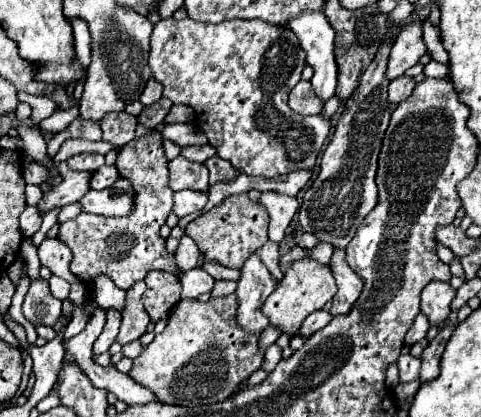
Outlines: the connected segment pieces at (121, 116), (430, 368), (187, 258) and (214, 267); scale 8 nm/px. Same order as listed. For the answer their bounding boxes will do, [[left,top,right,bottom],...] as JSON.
[[99,112,137,146],[419,324,453,384],[175,234,199,272],[203,260,241,280]]

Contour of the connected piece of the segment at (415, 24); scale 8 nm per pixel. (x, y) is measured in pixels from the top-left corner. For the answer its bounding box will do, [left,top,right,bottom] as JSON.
[387,20,427,78]

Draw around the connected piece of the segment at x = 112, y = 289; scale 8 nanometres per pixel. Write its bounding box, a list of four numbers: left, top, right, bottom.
[93,274,125,312]

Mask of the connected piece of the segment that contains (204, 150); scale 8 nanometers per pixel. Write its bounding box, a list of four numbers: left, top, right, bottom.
[181,144,217,162]

